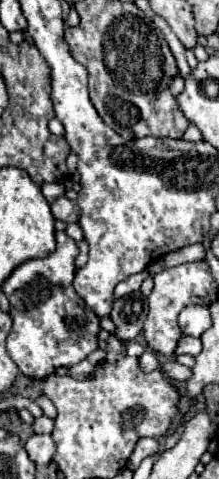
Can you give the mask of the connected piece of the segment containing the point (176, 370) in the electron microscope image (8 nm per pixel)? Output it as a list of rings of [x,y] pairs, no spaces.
[[[166,361],[164,363],[164,373],[170,377],[170,379],[174,379],[174,381],[186,381],[186,379],[190,379],[190,375],[192,375],[192,369],[190,367],[184,367],[184,365],[180,365],[178,361]]]

